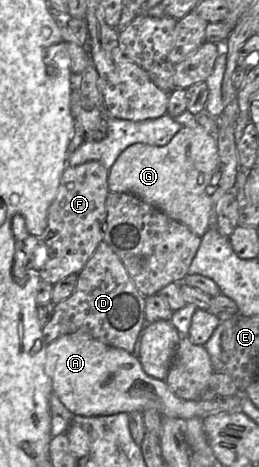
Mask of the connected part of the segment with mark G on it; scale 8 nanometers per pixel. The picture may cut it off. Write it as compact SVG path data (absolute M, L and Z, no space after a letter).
M199 124L183 127L164 146L135 143L127 147L109 169L108 189L138 196L202 237L209 228L217 157L216 136Z

